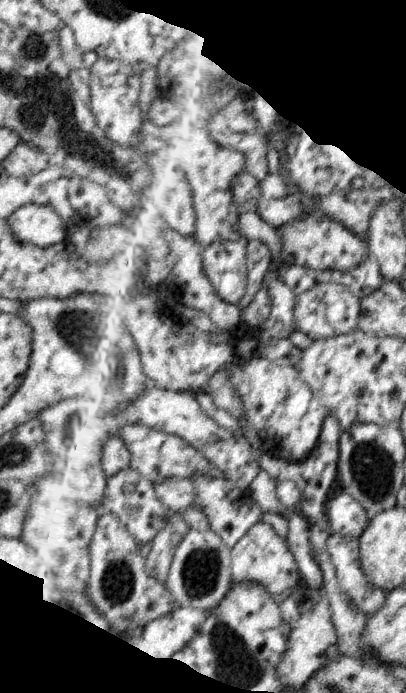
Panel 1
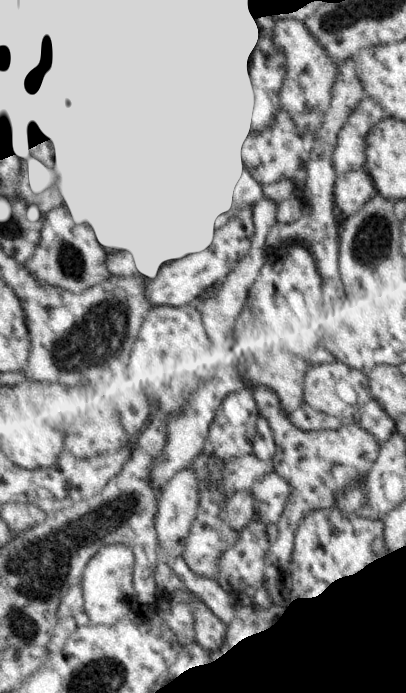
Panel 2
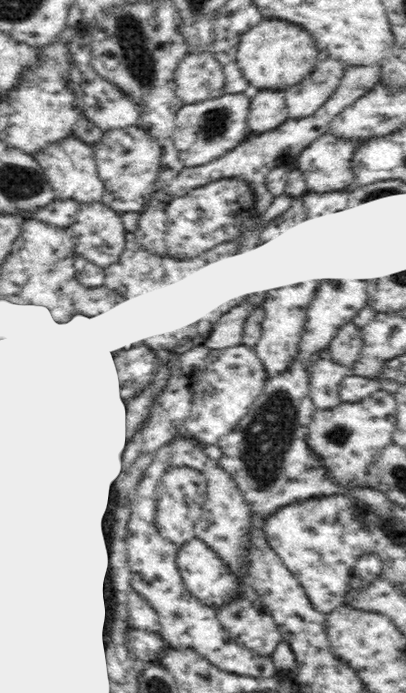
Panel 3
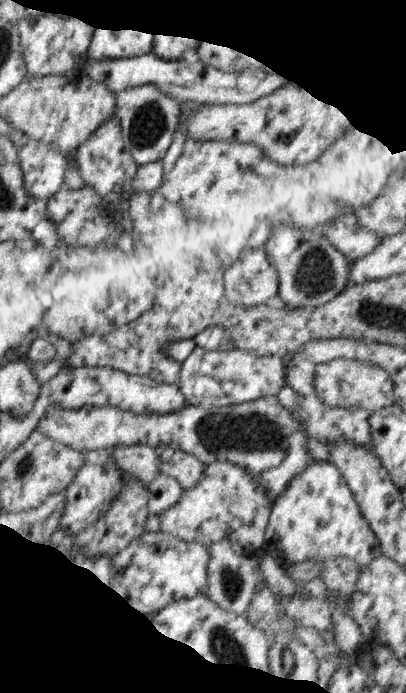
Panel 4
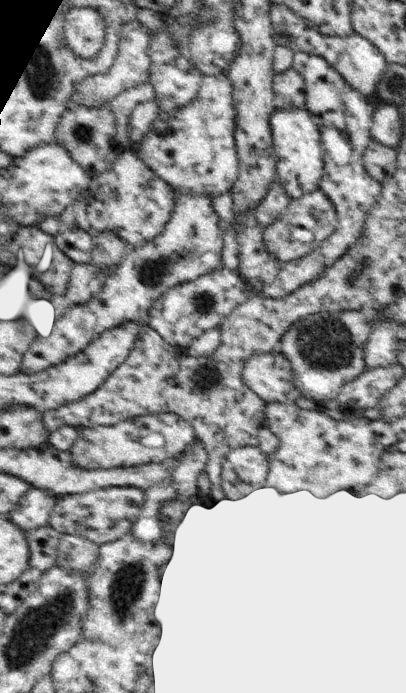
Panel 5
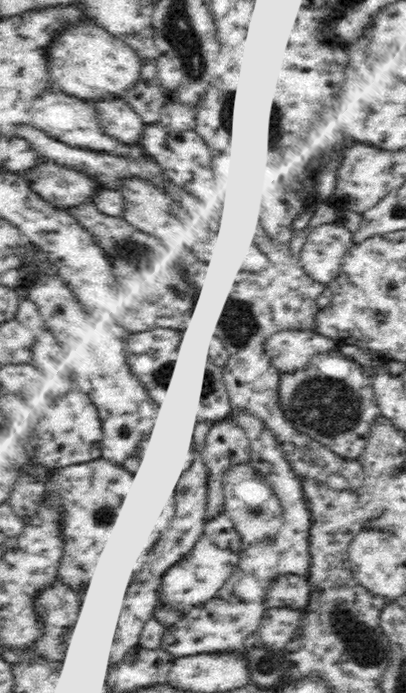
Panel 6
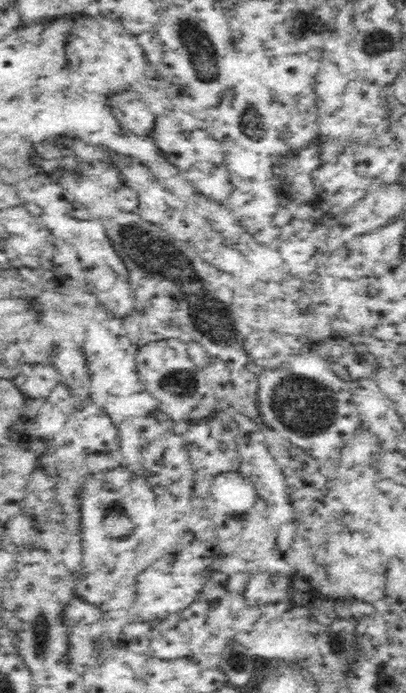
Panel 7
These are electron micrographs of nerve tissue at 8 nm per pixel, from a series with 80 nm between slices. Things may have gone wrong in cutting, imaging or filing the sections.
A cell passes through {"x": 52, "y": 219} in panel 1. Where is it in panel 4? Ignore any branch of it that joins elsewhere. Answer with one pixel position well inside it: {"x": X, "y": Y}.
{"x": 397, "y": 441}

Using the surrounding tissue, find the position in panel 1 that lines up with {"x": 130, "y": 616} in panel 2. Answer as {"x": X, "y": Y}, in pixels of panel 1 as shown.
{"x": 134, "y": 65}

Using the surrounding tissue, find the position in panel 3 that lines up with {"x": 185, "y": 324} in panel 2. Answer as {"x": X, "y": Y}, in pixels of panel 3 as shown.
{"x": 236, "y": 361}

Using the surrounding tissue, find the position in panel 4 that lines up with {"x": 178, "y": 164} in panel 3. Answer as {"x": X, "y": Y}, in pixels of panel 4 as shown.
{"x": 59, "y": 264}

